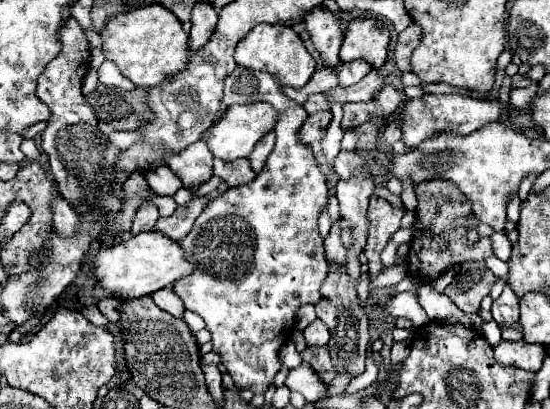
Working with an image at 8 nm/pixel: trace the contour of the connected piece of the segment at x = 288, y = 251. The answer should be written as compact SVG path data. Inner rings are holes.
M236 67L224 81L224 95L220 101L226 107L234 103L270 103L278 111L274 129L276 147L254 181L242 187L230 187L226 193L210 201L194 221L192 231L178 241L184 249L184 257L194 265L194 271L174 283L174 293L184 301L188 311L198 313L206 321L206 329L212 333L214 351L222 357L234 383L240 389L264 393L280 369L278 349L294 327L298 307L306 303L316 305L322 299L320 287L328 275L328 265L324 259L324 243L318 235L318 217L328 207L328 187L326 175L320 171L312 147L298 139L298 131L308 113L302 105L282 97L276 77L266 71Z

